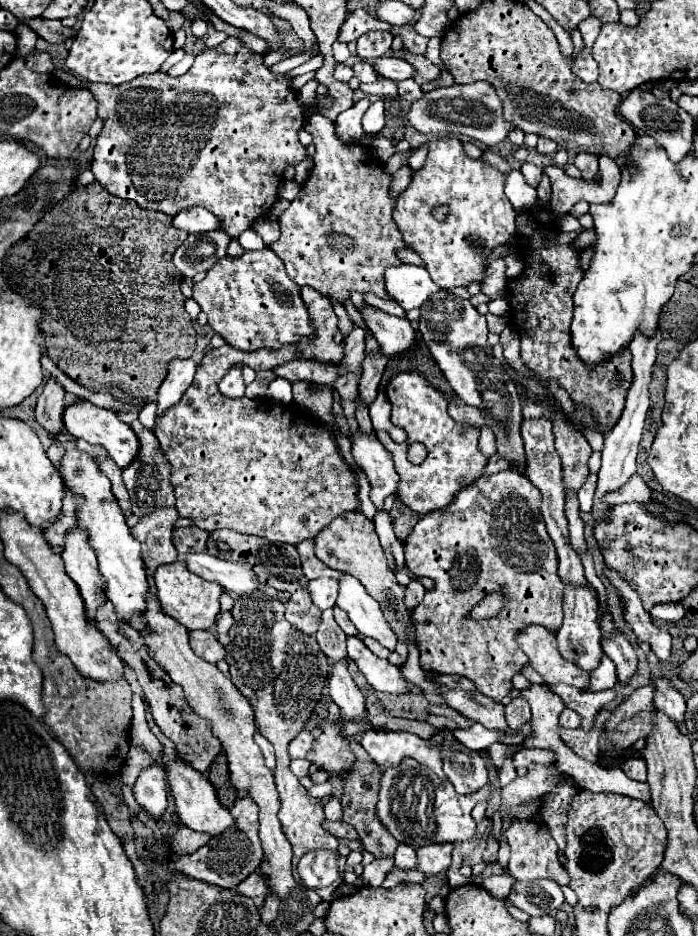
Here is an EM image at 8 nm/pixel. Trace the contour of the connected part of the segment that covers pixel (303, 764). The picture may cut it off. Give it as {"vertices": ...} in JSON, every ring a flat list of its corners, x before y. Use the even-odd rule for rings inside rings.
{"vertices":[[292,759,292,763,290,763,290,769,292,769,292,773,296,775,296,777,306,777,306,775,310,775,310,761,306,761,306,759]]}

